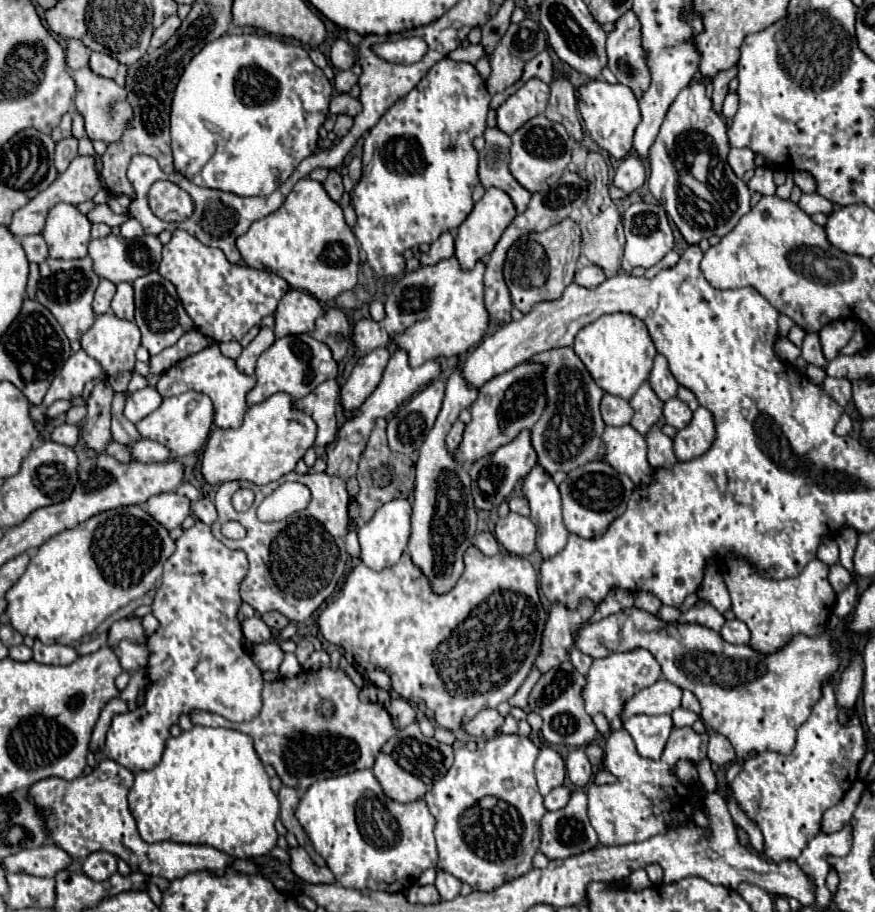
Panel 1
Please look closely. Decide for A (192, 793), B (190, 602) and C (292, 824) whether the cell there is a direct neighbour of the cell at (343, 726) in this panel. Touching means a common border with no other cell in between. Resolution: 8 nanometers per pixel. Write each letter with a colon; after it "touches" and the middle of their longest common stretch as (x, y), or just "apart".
A: touches (239, 732)
B: touches (232, 720)
C: touches (293, 788)

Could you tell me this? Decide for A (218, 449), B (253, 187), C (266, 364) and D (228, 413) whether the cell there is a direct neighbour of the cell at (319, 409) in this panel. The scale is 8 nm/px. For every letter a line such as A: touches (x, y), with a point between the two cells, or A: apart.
A: touches (309, 416)
B: apart
C: touches (315, 388)
D: apart

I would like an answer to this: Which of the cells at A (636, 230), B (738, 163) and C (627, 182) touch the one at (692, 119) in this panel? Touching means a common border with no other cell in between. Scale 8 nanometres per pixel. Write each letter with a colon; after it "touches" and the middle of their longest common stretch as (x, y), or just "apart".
A: touches (663, 208)
B: touches (730, 166)
C: touches (647, 174)

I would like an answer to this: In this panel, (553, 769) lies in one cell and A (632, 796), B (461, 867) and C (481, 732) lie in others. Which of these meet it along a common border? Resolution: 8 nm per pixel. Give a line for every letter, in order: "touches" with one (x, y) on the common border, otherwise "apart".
A: apart
B: touches (535, 775)
C: apart

